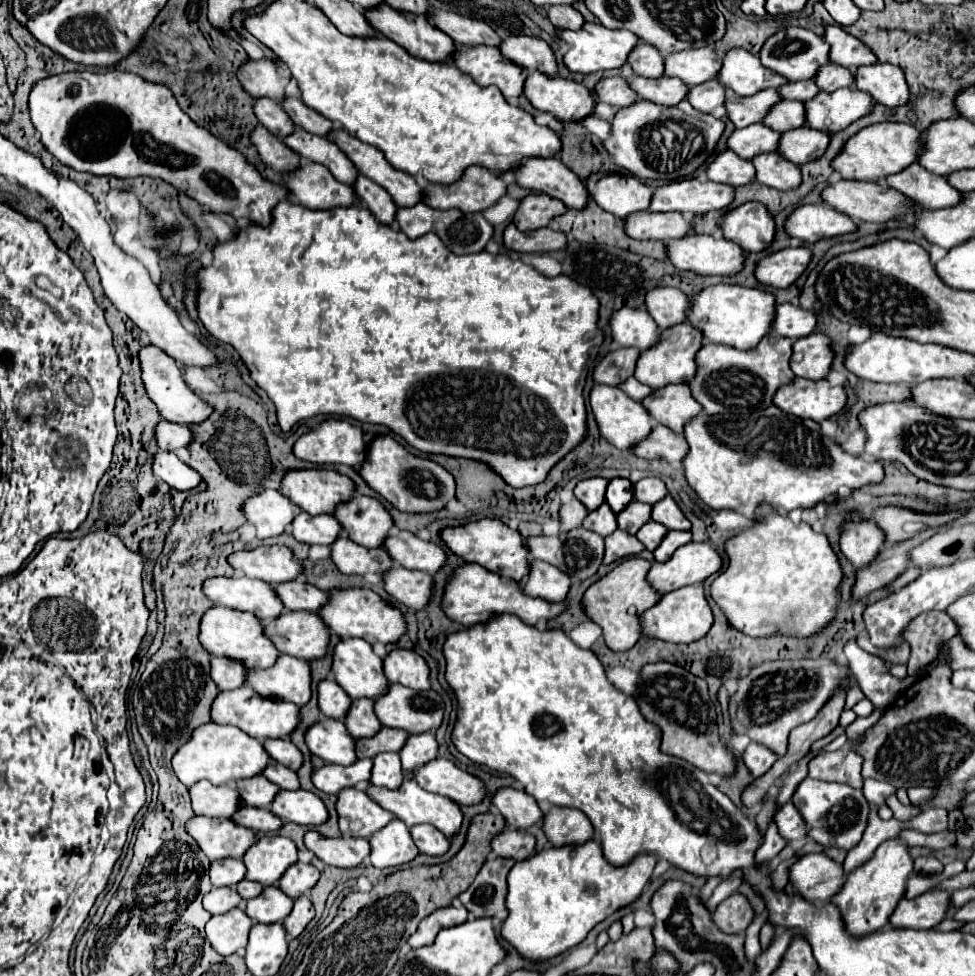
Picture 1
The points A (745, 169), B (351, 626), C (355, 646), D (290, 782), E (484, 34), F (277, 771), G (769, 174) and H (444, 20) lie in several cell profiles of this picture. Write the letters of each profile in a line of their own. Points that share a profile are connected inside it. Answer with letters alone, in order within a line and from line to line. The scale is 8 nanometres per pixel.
A
B
C
D F
E H
G

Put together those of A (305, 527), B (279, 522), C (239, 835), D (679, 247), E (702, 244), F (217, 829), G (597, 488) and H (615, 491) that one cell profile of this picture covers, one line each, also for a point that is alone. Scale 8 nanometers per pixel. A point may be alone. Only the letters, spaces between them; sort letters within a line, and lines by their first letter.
A
B
C F
D E
G
H

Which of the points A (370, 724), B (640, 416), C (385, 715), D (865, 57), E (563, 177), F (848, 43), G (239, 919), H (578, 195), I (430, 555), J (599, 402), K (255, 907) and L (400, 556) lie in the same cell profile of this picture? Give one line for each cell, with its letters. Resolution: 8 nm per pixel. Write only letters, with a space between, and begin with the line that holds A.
A
B J
C
D F
E H
G
I L
K

